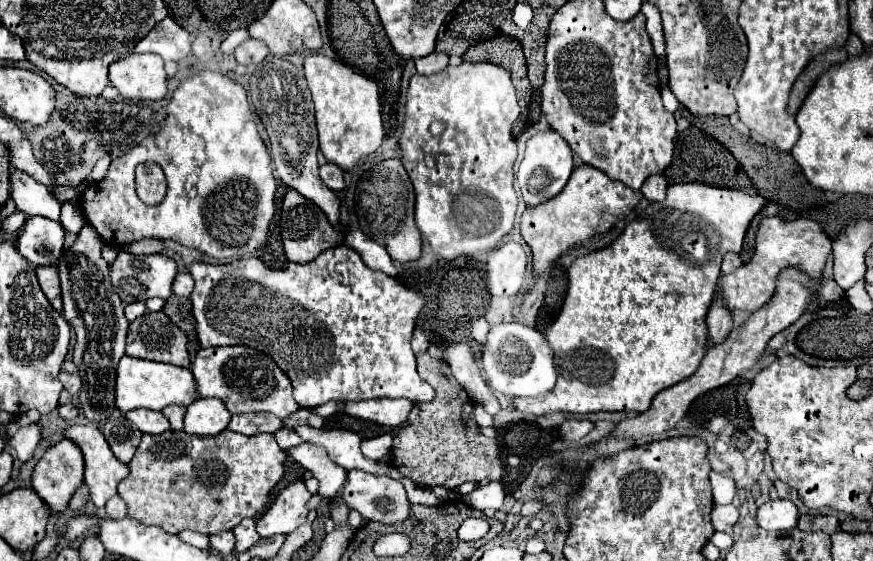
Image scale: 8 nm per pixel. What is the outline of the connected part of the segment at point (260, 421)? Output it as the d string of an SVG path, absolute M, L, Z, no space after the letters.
M251 412L251 414L233 414L227 428L245 436L255 436L261 432L275 434L279 428L283 428L283 422L271 412Z

